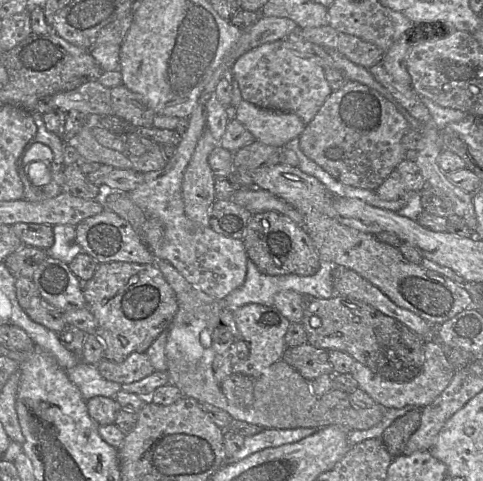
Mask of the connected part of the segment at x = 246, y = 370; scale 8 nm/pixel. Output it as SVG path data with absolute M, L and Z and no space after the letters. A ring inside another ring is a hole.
M247 304L233 311L236 327L248 347L248 356L232 366L232 373L260 377L274 363L282 359L286 350L284 337L290 322L274 307L259 304Z

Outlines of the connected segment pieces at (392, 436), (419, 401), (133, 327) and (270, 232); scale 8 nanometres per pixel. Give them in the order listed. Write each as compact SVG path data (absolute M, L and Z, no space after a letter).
M415 409L395 419L384 430L381 441L392 457L403 454L409 438L419 428L420 422L421 409Z
M439 341L424 343L424 363L420 373L407 383L396 383L387 380L361 363L354 361L350 373L358 383L358 388L366 392L377 404L383 408L403 408L413 405L423 408L432 403L451 382L456 370L448 361L443 345Z
M100 263L93 277L83 282L82 291L87 308L96 319L94 333L104 344L104 359L113 362L123 362L132 353L146 353L158 336L169 329L178 311L176 295L155 264Z
M268 211L252 215L242 239L247 257L260 273L269 276L312 276L319 270L319 255L302 226L288 217Z

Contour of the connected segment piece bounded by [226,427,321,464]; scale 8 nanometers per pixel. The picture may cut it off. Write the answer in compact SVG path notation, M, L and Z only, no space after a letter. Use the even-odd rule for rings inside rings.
M321 427L294 428L294 429L263 429L255 435L244 438L243 446L231 458L226 460L227 464L238 462L251 454L266 448L279 447L281 445L294 443L317 432Z

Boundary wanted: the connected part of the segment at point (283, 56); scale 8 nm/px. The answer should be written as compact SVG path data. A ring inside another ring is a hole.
M286 40L265 43L249 50L236 60L230 76L238 82L242 100L265 109L295 113L305 125L332 92L324 68L296 54L286 46Z

